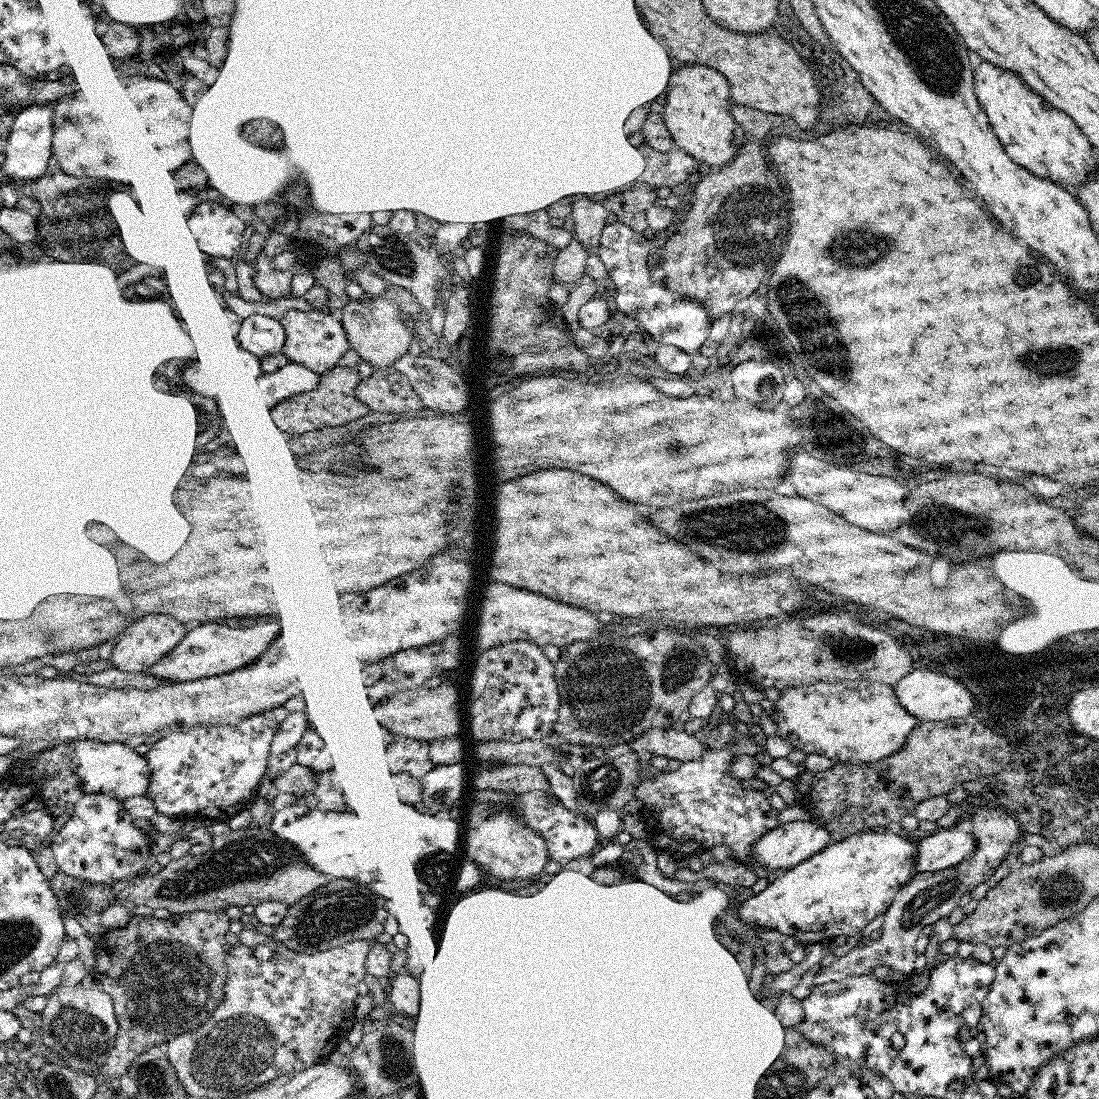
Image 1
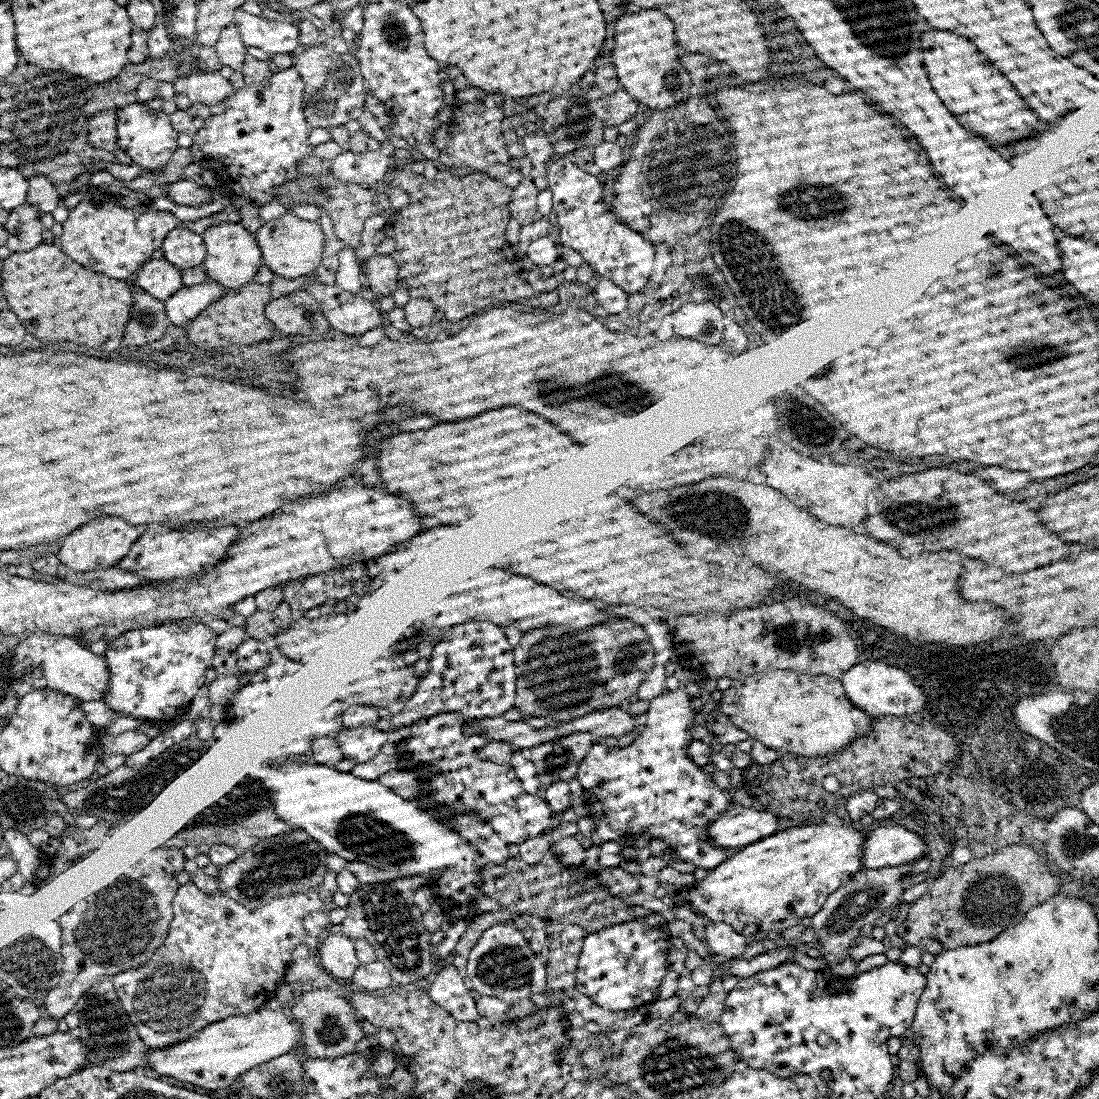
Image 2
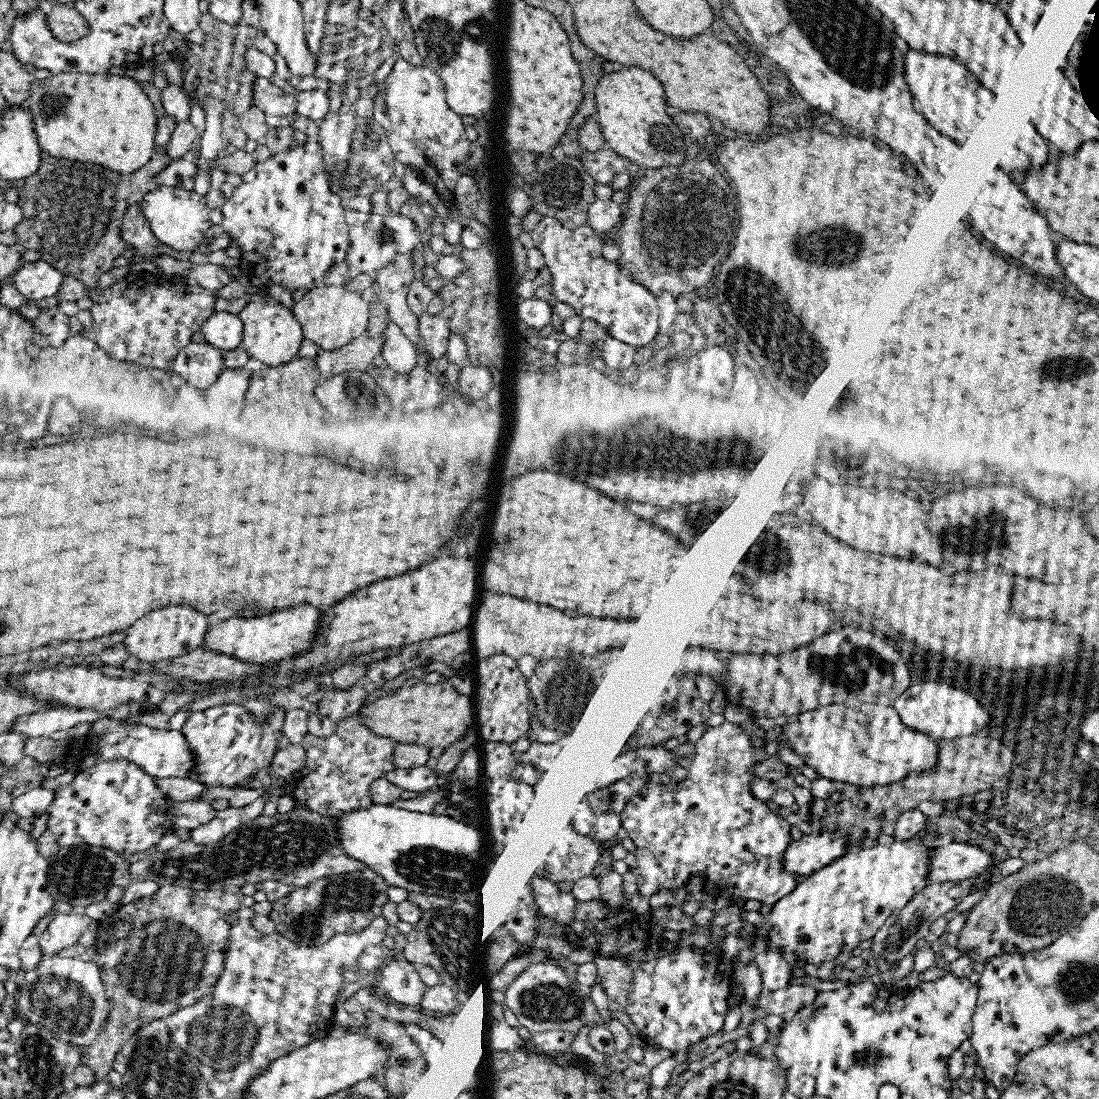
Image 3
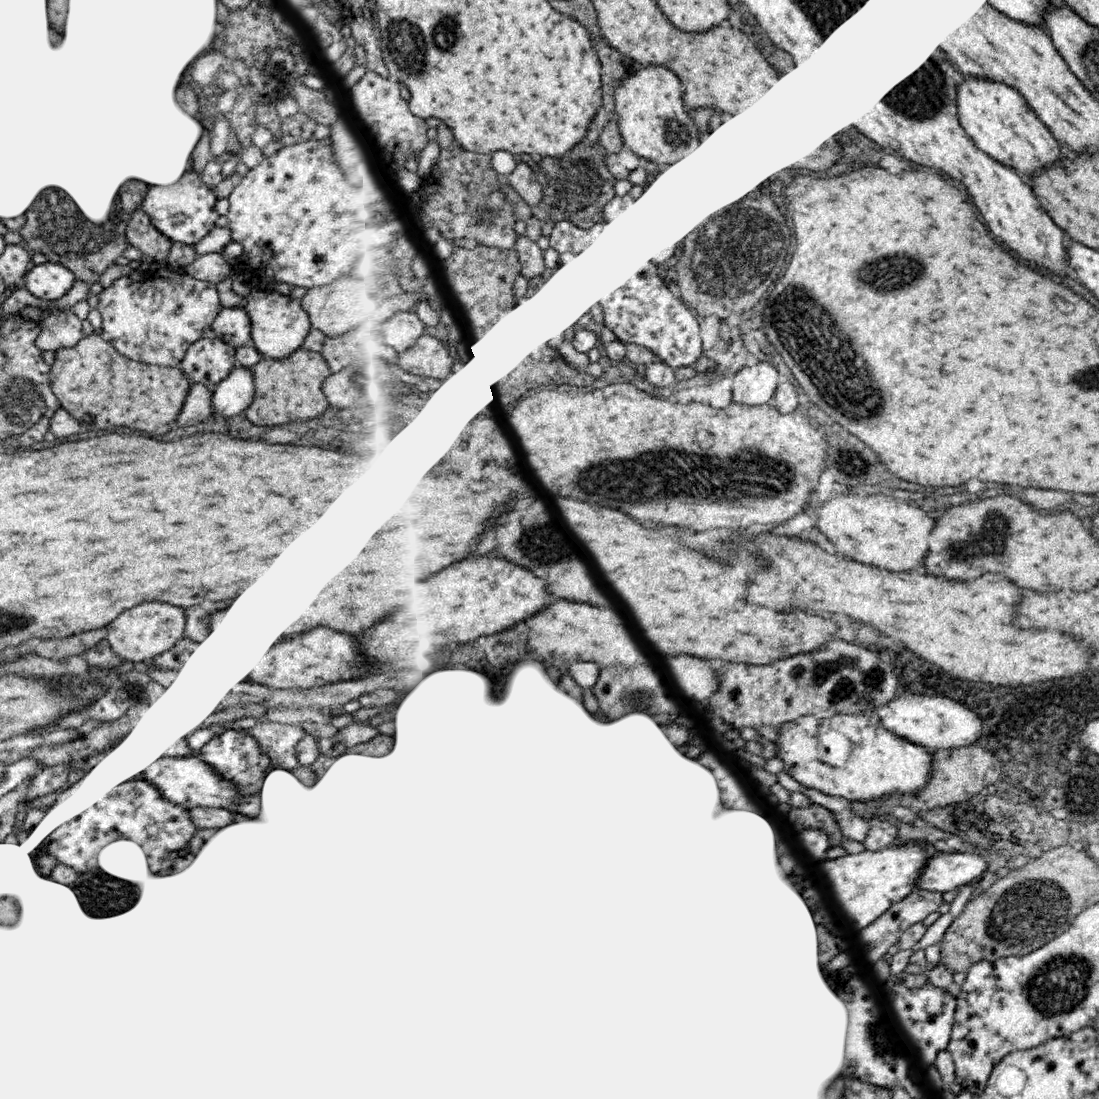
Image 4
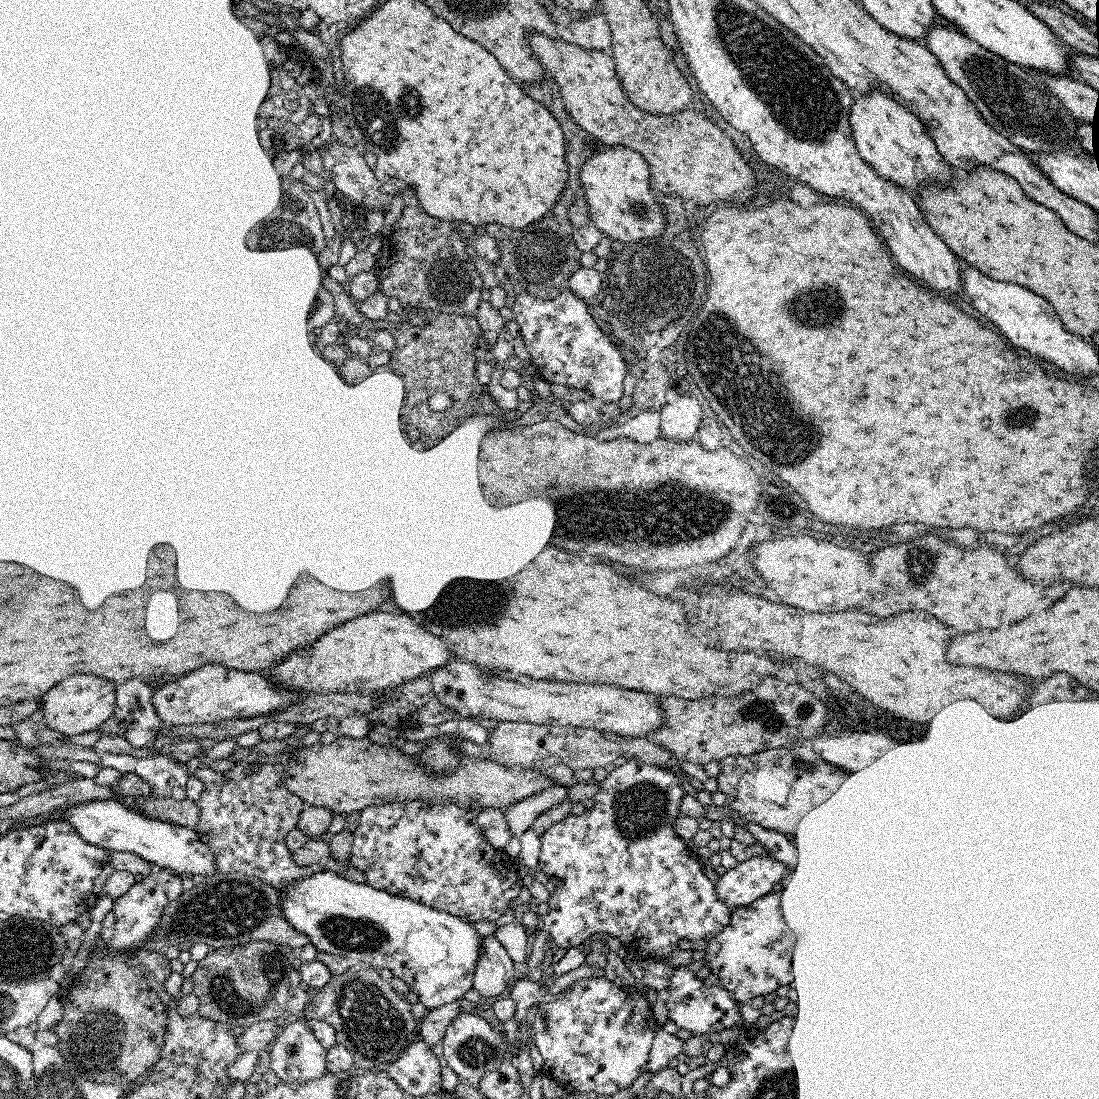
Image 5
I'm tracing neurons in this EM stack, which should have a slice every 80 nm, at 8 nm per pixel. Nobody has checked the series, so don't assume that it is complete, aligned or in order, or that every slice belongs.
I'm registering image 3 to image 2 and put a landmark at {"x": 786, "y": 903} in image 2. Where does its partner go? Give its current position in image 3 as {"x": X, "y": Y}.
{"x": 844, "y": 929}

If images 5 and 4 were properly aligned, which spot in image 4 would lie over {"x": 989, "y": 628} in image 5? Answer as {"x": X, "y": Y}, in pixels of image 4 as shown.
{"x": 1067, "y": 589}

